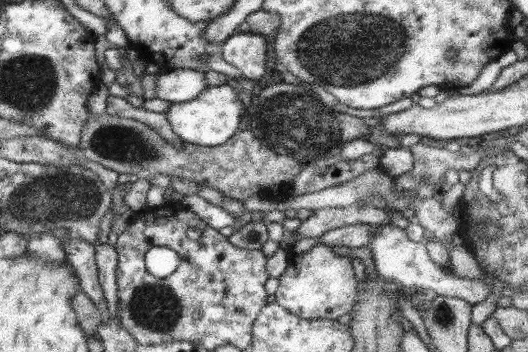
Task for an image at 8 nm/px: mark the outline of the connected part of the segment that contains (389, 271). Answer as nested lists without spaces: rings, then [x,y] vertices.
[[[391,223],[379,225],[373,231],[373,237],[369,239],[366,247],[371,254],[378,278],[397,287],[407,288],[409,291],[412,288],[419,295],[422,295],[423,290],[431,290],[438,296],[455,298],[467,302],[469,305],[481,303],[491,294],[490,288],[485,287],[480,281],[457,278],[450,272],[443,272],[439,265],[435,265],[435,268],[433,268],[433,260],[427,253],[425,241],[413,242],[407,240],[403,229]]]

